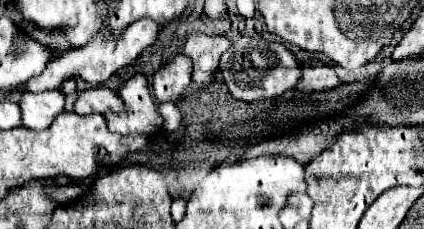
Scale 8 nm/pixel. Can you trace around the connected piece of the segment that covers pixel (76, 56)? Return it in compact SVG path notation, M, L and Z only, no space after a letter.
M142 18L142 20L134 22L134 24L130 24L120 34L120 38L110 36L108 40L104 40L100 34L96 34L84 48L68 50L60 58L54 58L52 62L48 62L48 66L44 68L44 74L38 74L36 78L30 78L28 82L24 82L24 86L20 86L20 90L22 92L56 90L70 78L74 78L74 80L82 78L86 84L98 86L98 84L106 82L110 76L114 76L118 70L130 66L140 54L144 54L150 46L154 46L158 42L158 32L160 32L160 26L156 22L152 22L150 18Z

